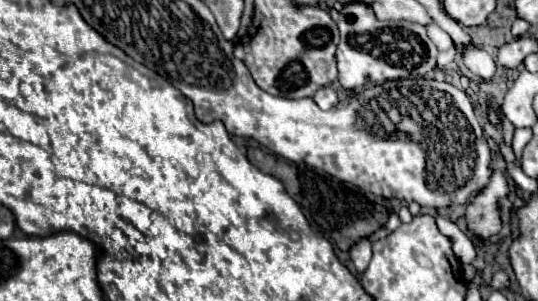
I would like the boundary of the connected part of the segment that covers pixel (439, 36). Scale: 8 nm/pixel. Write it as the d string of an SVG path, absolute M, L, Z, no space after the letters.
M428 25L428 35L434 41L434 45L438 47L438 51L448 51L452 47L450 35L446 35L446 31L442 31L438 25Z

